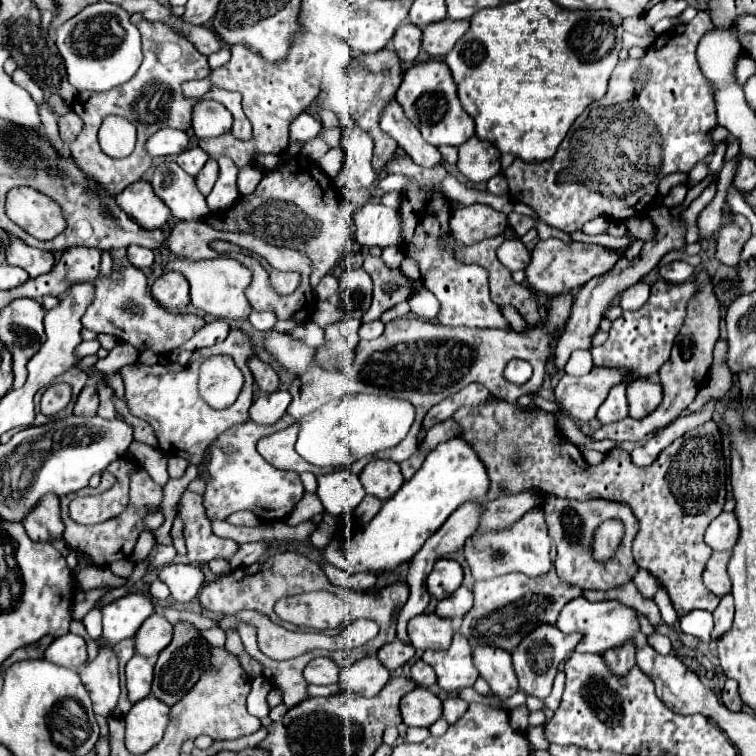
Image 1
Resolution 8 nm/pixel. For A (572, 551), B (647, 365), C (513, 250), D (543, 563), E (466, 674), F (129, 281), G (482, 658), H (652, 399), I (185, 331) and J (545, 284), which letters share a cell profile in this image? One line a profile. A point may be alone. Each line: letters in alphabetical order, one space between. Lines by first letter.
A
B
C
D
E
F I
G
H
J

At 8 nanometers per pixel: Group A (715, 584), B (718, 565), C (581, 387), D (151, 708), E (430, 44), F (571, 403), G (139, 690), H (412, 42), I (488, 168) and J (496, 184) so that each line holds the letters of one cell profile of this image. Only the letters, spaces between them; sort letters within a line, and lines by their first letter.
A B
C F
D
E
G
H
I
J

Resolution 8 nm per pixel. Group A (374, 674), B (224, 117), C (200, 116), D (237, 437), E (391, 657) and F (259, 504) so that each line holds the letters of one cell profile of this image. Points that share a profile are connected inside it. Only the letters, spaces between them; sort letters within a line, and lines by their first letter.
A
B C
D F
E

